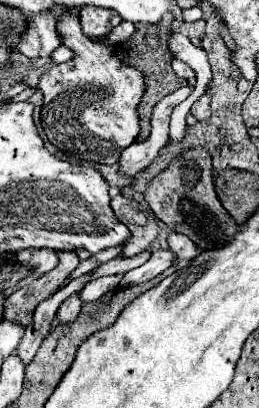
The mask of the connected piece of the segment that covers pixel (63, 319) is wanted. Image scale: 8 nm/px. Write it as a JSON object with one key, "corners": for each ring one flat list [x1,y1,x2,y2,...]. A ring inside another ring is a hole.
{"corners":[[78,295,68,297,68,301,64,301,64,305,60,305,60,309,56,313,56,321,58,323,72,323,80,315,80,307,82,307,82,301]]}

